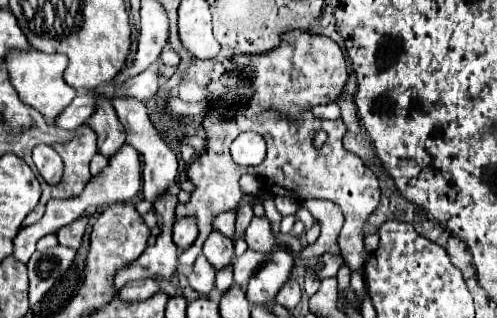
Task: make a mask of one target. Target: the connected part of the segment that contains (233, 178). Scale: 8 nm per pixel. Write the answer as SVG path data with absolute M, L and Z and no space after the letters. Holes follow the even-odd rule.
M294 30L284 34L284 46L280 46L280 50L272 50L272 54L260 54L256 58L234 60L232 76L224 74L220 82L208 88L212 92L212 110L202 120L202 126L208 132L208 152L188 168L190 182L196 186L192 200L176 206L176 220L192 216L200 230L192 250L180 254L178 262L182 266L194 264L202 250L202 240L210 234L212 220L220 212L236 210L238 202L246 196L238 184L240 176L256 170L256 176L274 196L290 196L298 202L324 198L338 204L344 212L344 228L338 236L342 256L350 264L350 270L362 268L368 256L364 248L364 226L380 202L378 178L370 168L366 168L360 156L342 146L342 134L346 132L342 120L318 120L310 112L310 106L334 102L342 92L346 78L346 60L334 40ZM246 76L250 76L250 82ZM246 130L260 134L268 146L264 162L256 168L238 166L230 156L230 144ZM320 130L328 134L328 140L318 150L312 140Z

